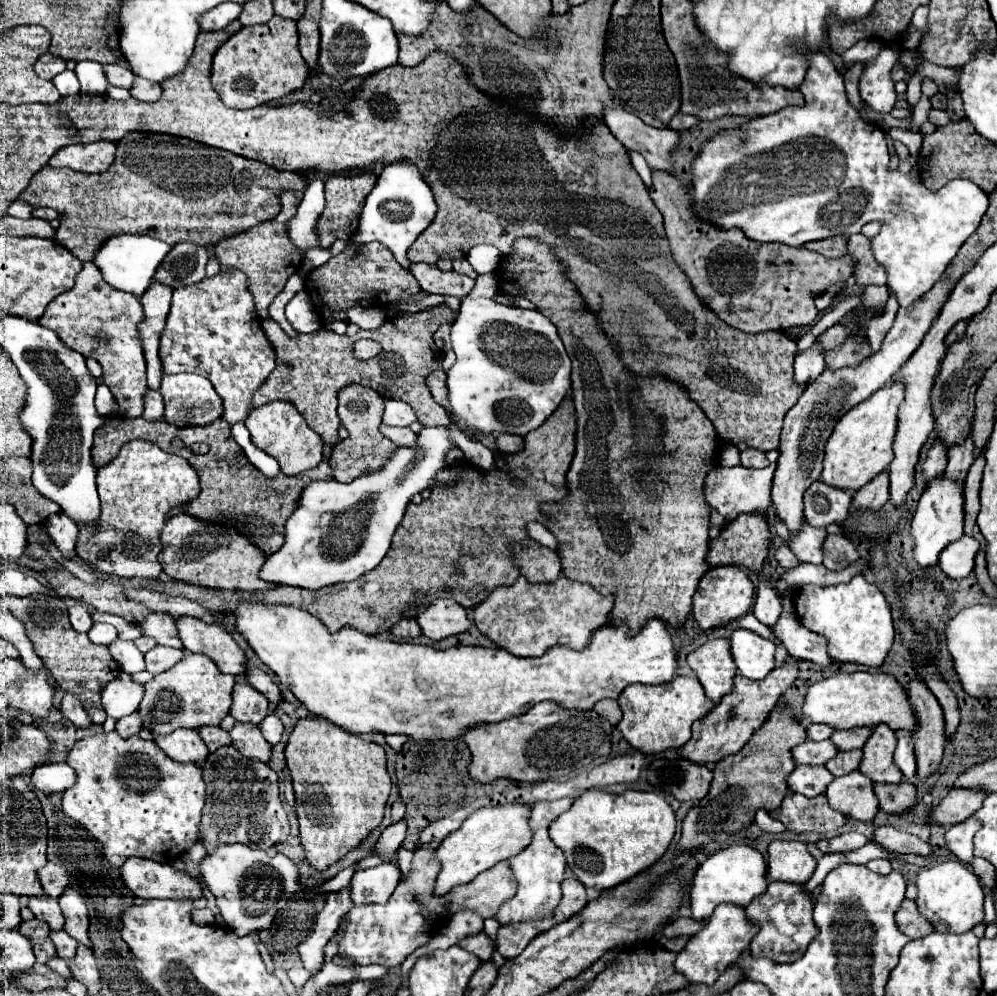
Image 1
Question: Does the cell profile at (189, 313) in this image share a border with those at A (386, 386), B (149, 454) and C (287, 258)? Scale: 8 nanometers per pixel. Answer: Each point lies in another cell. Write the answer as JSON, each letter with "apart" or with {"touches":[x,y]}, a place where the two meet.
{"A":{"touches":[275,361]},"B":"apart","C":{"touches":[247,288]}}

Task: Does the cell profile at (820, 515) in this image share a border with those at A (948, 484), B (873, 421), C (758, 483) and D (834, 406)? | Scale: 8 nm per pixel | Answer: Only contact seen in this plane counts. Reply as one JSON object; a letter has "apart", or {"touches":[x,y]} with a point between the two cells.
{"A":"apart","B":{"touches":[835,486]},"C":"apart","D":{"touches":[802,499]}}

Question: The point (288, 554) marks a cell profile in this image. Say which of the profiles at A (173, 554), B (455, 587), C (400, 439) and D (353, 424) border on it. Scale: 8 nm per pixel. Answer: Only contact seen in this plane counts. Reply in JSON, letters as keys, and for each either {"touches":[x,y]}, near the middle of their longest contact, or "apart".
{"A":{"touches":[263,579]},"B":{"touches":[360,575]},"C":{"touches":[410,446]},"D":{"touches":[368,473]}}

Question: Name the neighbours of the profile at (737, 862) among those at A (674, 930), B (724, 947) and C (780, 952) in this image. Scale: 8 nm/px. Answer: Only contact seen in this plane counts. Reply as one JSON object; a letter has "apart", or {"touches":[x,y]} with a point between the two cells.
{"A":{"touches":[697,919]},"B":{"touches":[724,903]},"C":{"touches":[758,895]}}

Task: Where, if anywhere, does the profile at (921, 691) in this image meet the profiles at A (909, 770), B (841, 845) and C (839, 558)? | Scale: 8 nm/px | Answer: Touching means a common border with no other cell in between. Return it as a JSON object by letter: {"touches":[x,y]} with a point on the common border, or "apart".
{"A":{"touches":[914,754]},"B":"apart","C":"apart"}

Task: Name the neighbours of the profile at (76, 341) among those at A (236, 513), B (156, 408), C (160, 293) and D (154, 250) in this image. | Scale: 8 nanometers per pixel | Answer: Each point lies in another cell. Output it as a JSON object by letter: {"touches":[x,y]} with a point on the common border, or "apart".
{"A":{"touches":[128,417]},"B":{"touches":[143,402]},"C":{"touches":[141,343]},"D":{"touches":[112,285]}}

